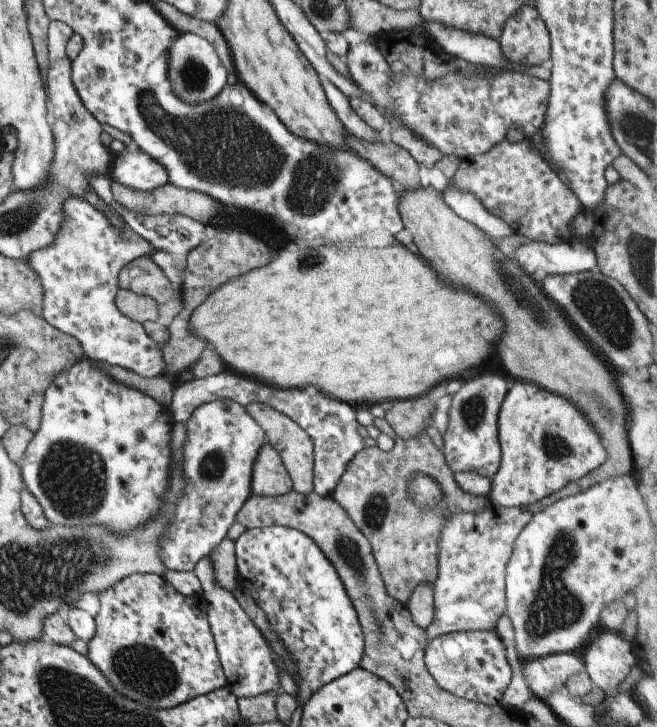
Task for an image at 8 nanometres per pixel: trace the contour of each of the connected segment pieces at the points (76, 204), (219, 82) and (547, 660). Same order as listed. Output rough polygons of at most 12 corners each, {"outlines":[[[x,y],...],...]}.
{"outlines":[[[68,197],[25,259],[40,316],[92,361],[163,375],[162,350],[114,303],[152,244]],[[195,33],[170,44],[168,79],[185,102],[214,97],[227,73]],[[572,653],[519,663],[531,696],[544,703],[583,668]]]}

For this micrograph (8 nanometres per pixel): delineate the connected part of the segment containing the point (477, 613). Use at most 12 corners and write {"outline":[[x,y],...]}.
{"outline":[[529,508],[450,513],[432,584],[434,639],[495,629]]}

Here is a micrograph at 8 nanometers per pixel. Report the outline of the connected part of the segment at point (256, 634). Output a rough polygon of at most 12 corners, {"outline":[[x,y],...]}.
{"outline":[[213,576],[199,579],[226,686],[252,697],[280,688],[260,630]]}

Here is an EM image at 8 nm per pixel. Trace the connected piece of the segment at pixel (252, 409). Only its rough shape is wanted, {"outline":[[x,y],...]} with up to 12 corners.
{"outline":[[261,403],[245,412],[279,455],[292,490],[312,491],[313,445],[293,419]]}

